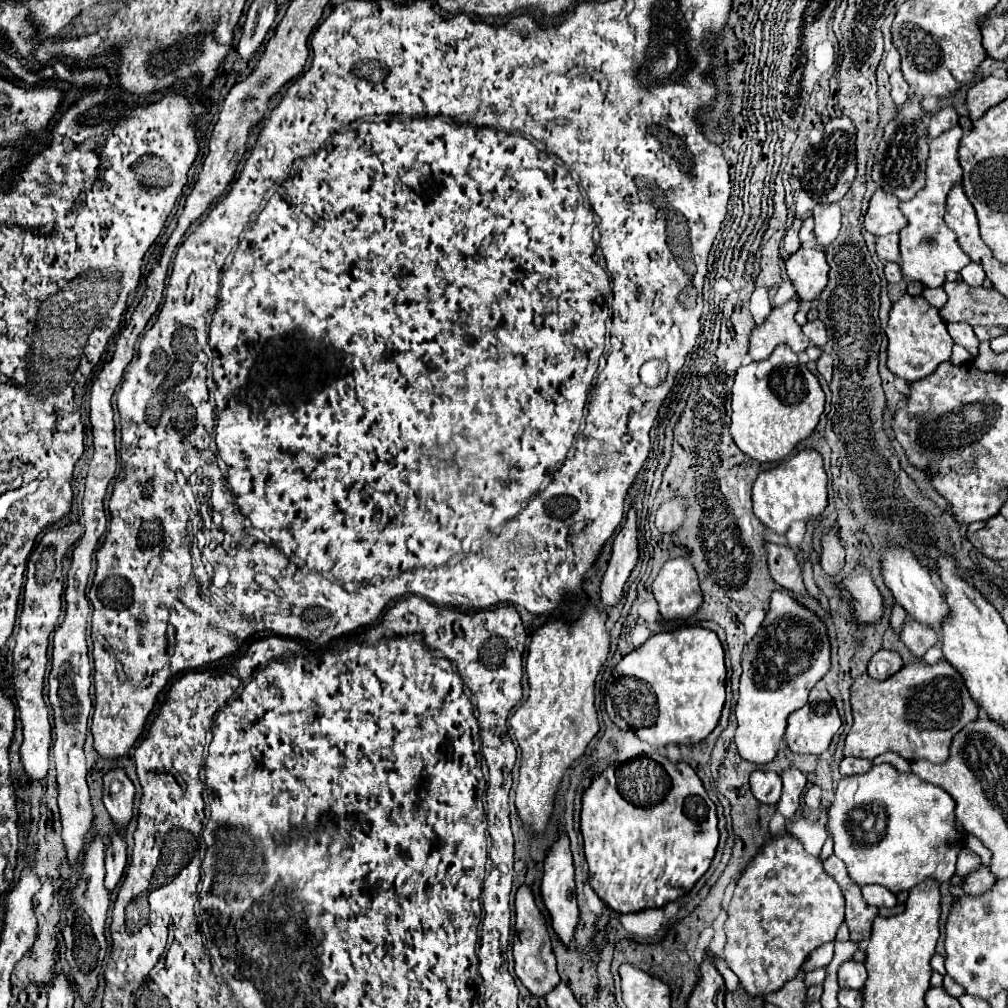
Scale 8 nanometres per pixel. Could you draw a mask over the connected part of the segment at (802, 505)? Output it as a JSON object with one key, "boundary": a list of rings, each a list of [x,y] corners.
{"boundary":[[[800,450],[772,470],[762,472],[752,486],[754,514],[776,534],[786,534],[794,520],[814,520],[828,506],[828,476],[822,468],[822,456],[816,450]]]}

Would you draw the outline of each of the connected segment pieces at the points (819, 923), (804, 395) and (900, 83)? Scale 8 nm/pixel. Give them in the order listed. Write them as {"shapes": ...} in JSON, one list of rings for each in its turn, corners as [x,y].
{"shapes":[[[[780,834],[770,838],[752,858],[734,888],[734,896],[726,912],[728,918],[724,922],[724,932],[728,940],[724,954],[728,966],[752,996],[766,996],[792,980],[812,950],[836,938],[836,930],[844,922],[844,896],[836,886],[836,880],[824,872],[820,858],[810,856],[802,842],[792,834]]],[[[786,344],[776,346],[776,350],[770,354],[770,358],[766,358],[762,362],[752,362],[752,364],[740,366],[734,376],[730,432],[732,432],[734,444],[746,456],[750,456],[758,462],[778,462],[778,460],[786,458],[800,440],[808,438],[814,432],[822,412],[824,412],[824,392],[820,388],[818,378],[806,368],[806,364],[798,362],[798,356]]],[[[900,70],[890,74],[890,84],[892,84],[892,100],[896,106],[902,106],[908,100],[908,84],[904,82],[904,76]]]]}

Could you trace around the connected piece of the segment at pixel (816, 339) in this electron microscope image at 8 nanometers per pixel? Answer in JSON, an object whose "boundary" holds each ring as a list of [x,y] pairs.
{"boundary":[[[816,318],[816,320],[812,320],[812,322],[806,322],[806,324],[802,326],[802,332],[812,340],[814,346],[824,348],[824,344],[826,344],[826,328],[824,328],[822,320]]]}

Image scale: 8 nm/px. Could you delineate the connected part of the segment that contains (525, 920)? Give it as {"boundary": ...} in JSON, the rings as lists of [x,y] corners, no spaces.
{"boundary":[[[520,886],[516,892],[516,920],[514,920],[514,928],[516,934],[514,936],[514,944],[512,944],[512,954],[514,954],[514,974],[520,978],[520,982],[530,990],[532,996],[546,996],[550,990],[556,988],[556,984],[560,982],[560,976],[556,972],[556,958],[552,954],[552,942],[546,930],[546,922],[542,912],[538,910],[532,890],[528,886]]]}

